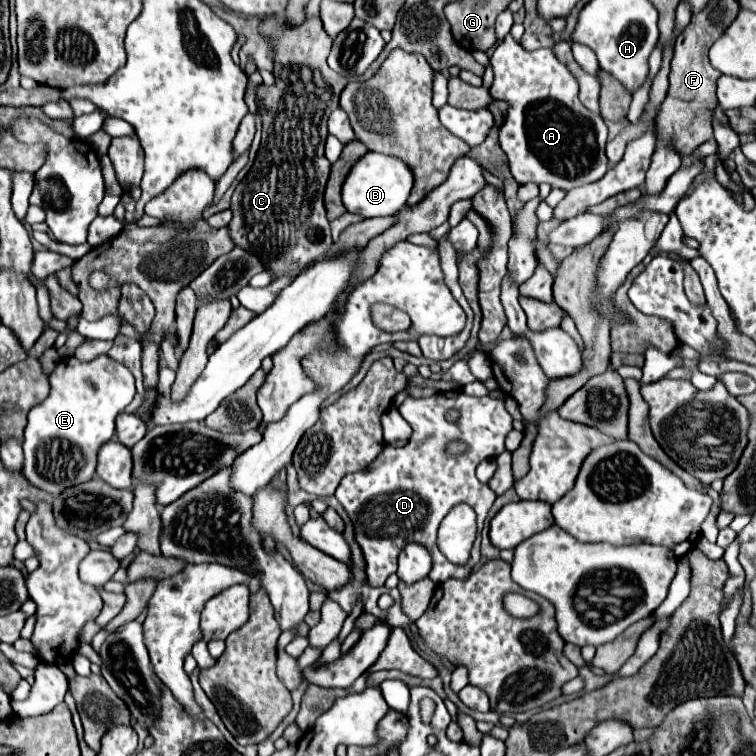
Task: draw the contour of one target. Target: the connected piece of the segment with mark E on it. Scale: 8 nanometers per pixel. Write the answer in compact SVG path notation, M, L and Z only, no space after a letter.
M108 355L88 363L68 357L62 363L64 369L54 369L48 377L50 395L30 409L24 433L24 477L50 495L94 477L98 449L112 439L116 415L136 395L130 369Z

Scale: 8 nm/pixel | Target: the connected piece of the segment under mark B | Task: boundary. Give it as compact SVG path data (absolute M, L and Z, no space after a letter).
M368 153L352 165L352 171L344 179L342 185L342 203L350 213L360 217L388 217L396 215L404 205L412 191L412 171L408 165L396 157L382 155L382 153Z

